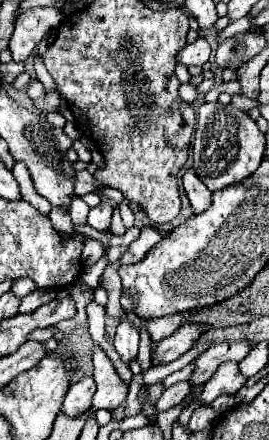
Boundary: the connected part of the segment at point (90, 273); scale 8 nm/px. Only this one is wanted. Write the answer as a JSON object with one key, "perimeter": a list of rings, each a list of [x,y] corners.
{"perimeter":[[[105,250],[104,255],[98,260],[98,262],[91,267],[84,268],[82,272],[83,281],[93,289],[99,287],[99,279],[109,263],[106,252],[107,250]]]}

